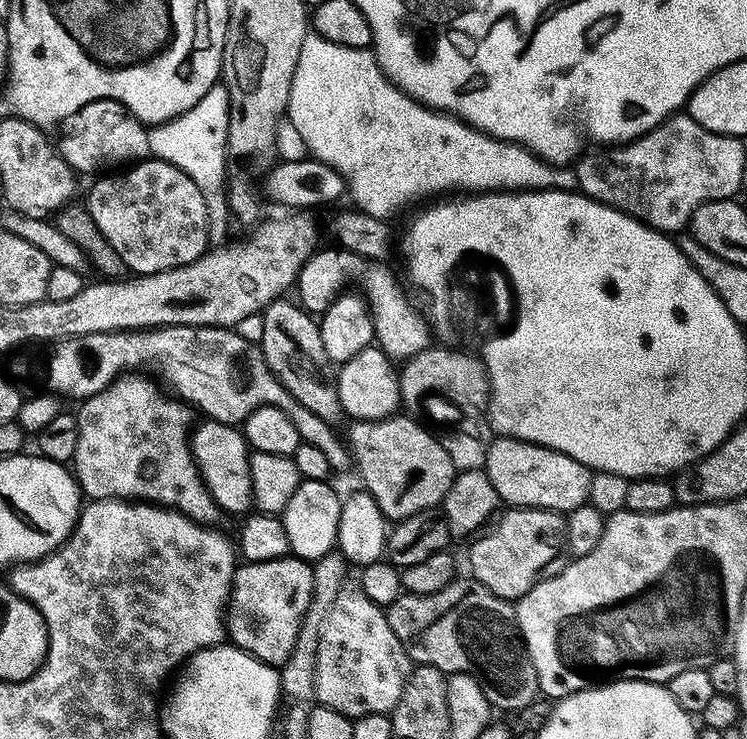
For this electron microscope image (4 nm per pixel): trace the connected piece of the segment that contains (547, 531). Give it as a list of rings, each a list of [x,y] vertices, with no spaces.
[[[509,507],[496,521],[496,525],[484,536],[471,541],[468,552],[468,564],[472,567],[471,579],[482,582],[486,590],[498,594],[503,600],[513,602],[525,596],[538,582],[558,574],[566,563],[566,545],[564,543],[565,517],[558,512],[545,508],[514,508]]]

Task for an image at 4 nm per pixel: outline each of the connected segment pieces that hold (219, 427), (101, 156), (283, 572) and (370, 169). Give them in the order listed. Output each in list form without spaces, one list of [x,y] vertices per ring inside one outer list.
[[[205,419],[204,425],[197,427],[194,439],[191,441],[192,456],[196,459],[196,466],[204,484],[210,490],[214,502],[219,505],[221,513],[240,512],[244,514],[252,508],[252,483],[250,482],[250,462],[248,461],[250,449],[244,433],[239,427],[230,424],[220,424],[217,420]]]
[[[95,100],[90,106],[92,126],[70,134],[58,142],[58,147],[68,165],[78,174],[105,171],[108,166],[130,164],[145,159],[149,154],[149,129],[119,100]]]
[[[289,554],[281,560],[270,562],[244,562],[232,575],[232,589],[228,592],[226,605],[226,636],[235,647],[249,652],[264,664],[279,666],[290,658],[290,650],[294,650],[294,638],[298,638],[298,630],[302,626],[302,618],[310,606],[312,597],[312,564],[304,559],[297,559]]]
[[[309,31],[308,37],[306,38],[306,42],[302,42],[302,54],[298,54],[298,66],[294,70],[294,82],[290,86],[290,102],[288,103],[288,111],[286,113],[287,123],[293,124],[294,127],[298,130],[298,134],[302,134],[302,142],[306,142],[306,146],[308,147],[309,153],[315,159],[321,160],[322,162],[326,162],[326,166],[334,166],[334,170],[338,170],[338,174],[342,174],[342,178],[344,179],[344,183],[346,185],[347,195],[350,197],[352,195],[352,200],[357,209],[359,211],[365,212],[366,214],[370,214],[371,216],[379,216],[381,218],[392,218],[392,215],[395,214],[399,208],[404,208],[407,206],[411,200],[416,200],[419,196],[432,196],[428,198],[436,198],[441,194],[479,194],[481,192],[540,192],[544,188],[557,188],[558,190],[562,190],[563,192],[575,192],[578,189],[578,178],[576,177],[575,171],[571,167],[568,166],[557,166],[555,164],[551,164],[550,161],[542,159],[540,156],[534,155],[529,148],[523,148],[521,144],[515,144],[514,142],[510,142],[509,140],[495,140],[493,136],[488,135],[487,132],[480,132],[478,129],[472,127],[471,124],[464,123],[463,120],[458,120],[454,116],[449,116],[447,112],[437,112],[435,108],[428,108],[424,104],[419,104],[416,100],[412,99],[412,97],[406,95],[406,93],[398,87],[397,84],[392,83],[391,80],[388,79],[388,76],[382,69],[380,69],[379,62],[376,61],[375,55],[367,48],[351,48],[350,46],[338,46],[338,42],[326,42],[326,38],[322,38],[319,36],[317,32]]]

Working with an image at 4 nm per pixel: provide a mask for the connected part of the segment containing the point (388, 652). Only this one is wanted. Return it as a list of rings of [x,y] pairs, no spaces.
[[[346,586],[342,590],[338,590],[338,598],[334,598],[334,606],[330,606],[330,614],[326,618],[324,629],[318,642],[318,666],[316,667],[317,705],[329,708],[330,710],[338,710],[343,716],[349,718],[359,718],[366,714],[378,714],[379,712],[385,714],[391,713],[393,706],[396,705],[398,698],[402,694],[404,683],[408,681],[409,671],[410,661],[408,651],[402,646],[398,634],[394,634],[394,630],[390,630],[387,611],[381,605],[370,602],[370,598],[366,598],[366,594],[358,586]]]

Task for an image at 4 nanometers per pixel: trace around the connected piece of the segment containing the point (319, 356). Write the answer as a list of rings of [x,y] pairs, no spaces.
[[[288,299],[271,300],[264,308],[262,338],[258,345],[260,353],[282,386],[286,386],[286,390],[290,390],[290,394],[294,394],[302,406],[318,414],[318,418],[327,424],[339,425],[339,420],[344,416],[344,407],[336,389],[337,373],[328,359],[326,349],[322,347],[319,323],[295,299]]]

